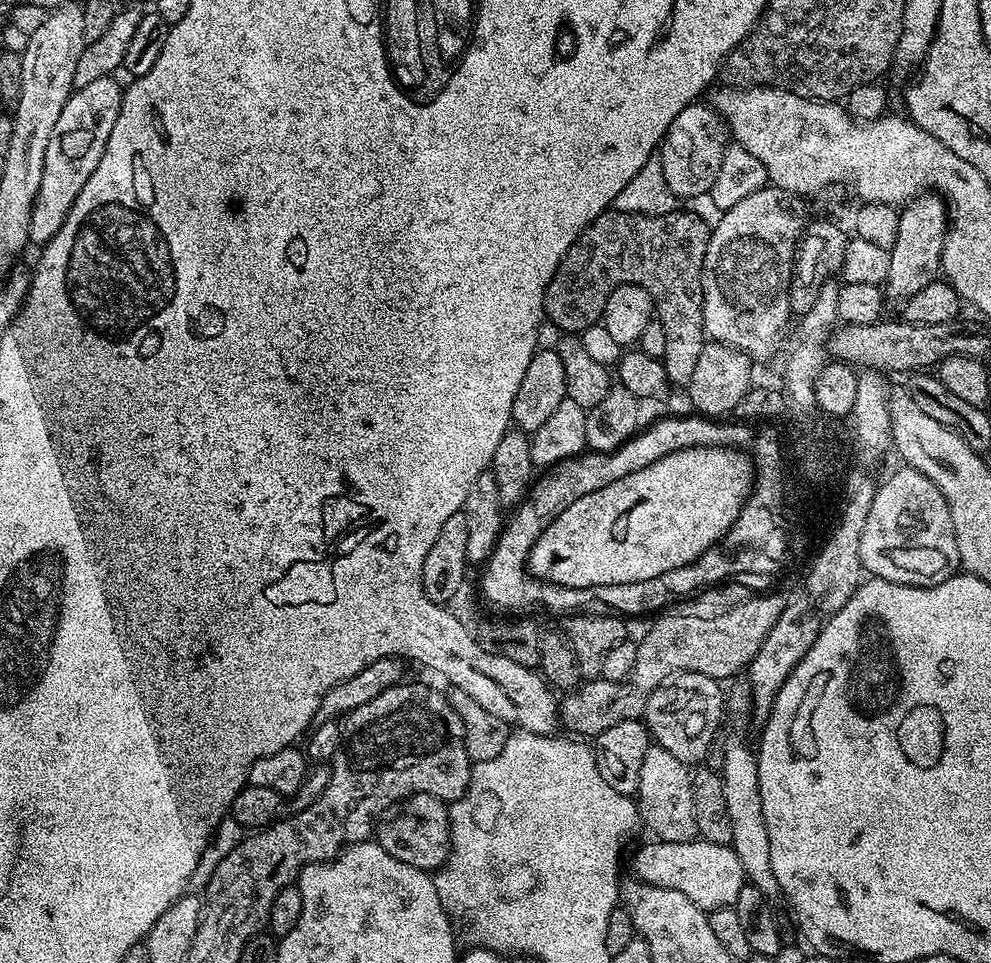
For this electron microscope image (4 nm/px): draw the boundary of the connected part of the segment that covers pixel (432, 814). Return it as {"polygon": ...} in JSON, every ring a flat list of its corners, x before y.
{"polygon":[[420,792,417,796,408,797,384,819,375,825,374,840,382,846,382,850,386,850,386,854,390,854,390,858,398,858,398,862,425,870,439,870,447,864,452,839,448,829,448,804,445,801]]}

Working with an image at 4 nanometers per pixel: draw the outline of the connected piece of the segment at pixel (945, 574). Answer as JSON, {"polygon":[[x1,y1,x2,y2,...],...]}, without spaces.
{"polygon":[[900,466,900,469,889,478,888,481,881,483,876,490,876,497,870,506,870,514,866,514,866,522,862,526,862,536,860,538,860,567,869,577,885,580,891,584,909,584,911,588,937,588,942,582,946,582,957,571,960,559,958,558,958,544,954,538,954,526,950,522,950,510,946,506,946,500,932,482,921,472,915,472,907,466]]}

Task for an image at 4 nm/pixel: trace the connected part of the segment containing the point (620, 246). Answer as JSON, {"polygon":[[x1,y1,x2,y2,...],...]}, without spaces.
{"polygon":[[609,210,594,218,592,224,566,250,554,270,554,278,544,291,544,316,564,334,581,334,588,327,601,323,606,298,623,284,642,286,650,294,654,312,659,317,666,334,666,350,662,357,668,379,673,385,686,386,694,374,694,366,706,343,704,335,704,282,710,224,692,212,661,212,658,216,647,216,641,212]]}

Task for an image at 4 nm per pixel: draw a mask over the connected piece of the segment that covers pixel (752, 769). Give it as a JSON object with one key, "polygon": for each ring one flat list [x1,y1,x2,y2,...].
{"polygon":[[732,736,724,744,724,768,719,769,722,778,722,794,726,794,726,814,729,815,729,830,732,832,731,848,742,862,744,879,753,888,759,888,765,898,781,895,780,883,770,862,770,838,760,797,760,779,756,765,757,753,744,752,740,740]]}

